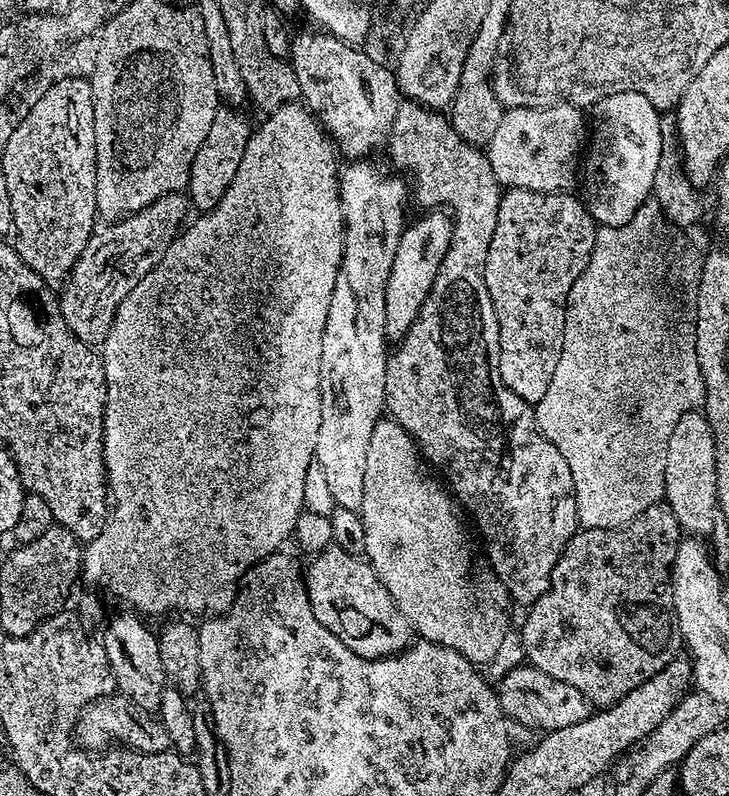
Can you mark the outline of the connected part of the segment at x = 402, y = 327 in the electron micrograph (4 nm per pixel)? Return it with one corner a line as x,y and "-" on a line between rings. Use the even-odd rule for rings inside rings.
428,210
416,221
405,227
402,238
398,242
398,250
394,250
394,262
390,262
390,278
386,278
386,334
389,341
399,342
414,326
414,318
422,310
430,290
434,286
434,278
438,278
438,270
442,270
442,258
446,258
446,250
450,250
452,241
452,217
444,210

